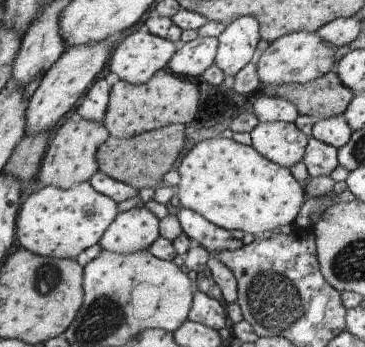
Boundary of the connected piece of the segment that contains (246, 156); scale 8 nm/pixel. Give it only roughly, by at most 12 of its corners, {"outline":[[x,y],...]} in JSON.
{"outline":[[219,135],[181,160],[179,206],[257,237],[306,200],[290,168]]}

